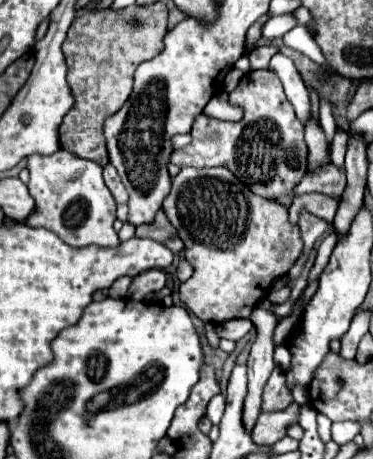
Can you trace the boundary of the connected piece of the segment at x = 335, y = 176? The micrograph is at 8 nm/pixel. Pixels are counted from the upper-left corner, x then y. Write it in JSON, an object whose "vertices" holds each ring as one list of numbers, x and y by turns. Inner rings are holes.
{"vertices":[[329,164,329,166,321,168,321,170,317,170,317,172,307,174,301,180,301,184,294,188,293,192,295,196,305,194,305,192,321,192,321,194,325,194,329,198,341,200,345,184,347,184,345,170,335,166,335,164]]}

